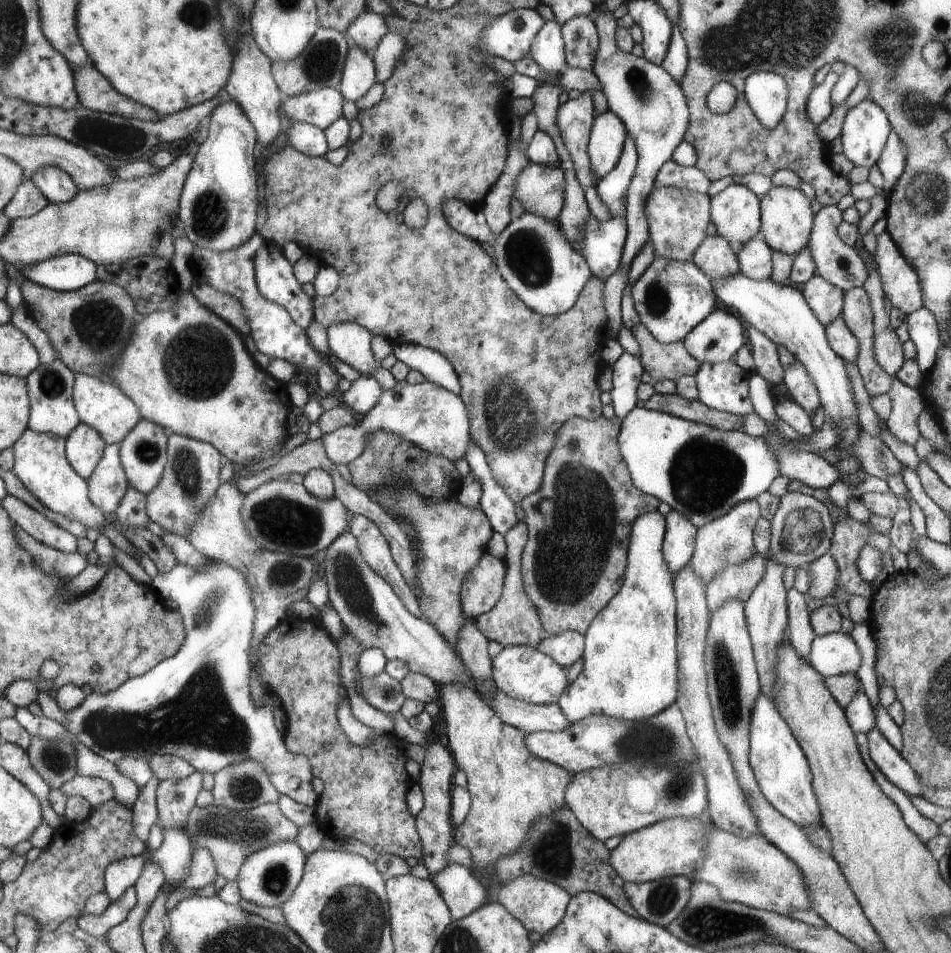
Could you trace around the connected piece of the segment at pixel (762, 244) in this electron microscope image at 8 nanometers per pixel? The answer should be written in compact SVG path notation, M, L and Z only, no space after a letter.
M764 237L739 246L737 258L740 260L741 273L756 282L770 280L773 276L773 251Z

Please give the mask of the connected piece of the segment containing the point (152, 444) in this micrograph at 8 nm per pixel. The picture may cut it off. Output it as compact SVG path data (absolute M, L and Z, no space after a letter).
M142 419L136 428L128 434L122 443L122 460L128 475L129 486L132 486L147 495L157 488L158 482L164 476L165 466L168 464L168 444L172 430L158 426L154 422Z

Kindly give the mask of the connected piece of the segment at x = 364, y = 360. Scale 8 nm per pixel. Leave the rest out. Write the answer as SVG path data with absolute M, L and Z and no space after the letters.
M356 323L332 324L327 328L330 352L360 372L362 376L372 377L374 368L378 368L379 360L371 349L370 332Z

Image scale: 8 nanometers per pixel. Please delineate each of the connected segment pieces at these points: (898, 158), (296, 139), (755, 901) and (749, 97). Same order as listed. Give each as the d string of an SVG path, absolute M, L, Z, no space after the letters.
M896 131L889 134L888 144L877 162L878 168L884 177L883 193L886 195L894 190L896 182L904 172L906 162L906 151L900 136Z
M302 121L294 122L286 131L288 146L310 157L325 156L329 151L324 130Z
M714 825L705 854L705 865L691 879L716 886L721 891L722 899L782 915L792 914L796 910L814 912L805 872L764 836L740 838Z
M756 71L744 82L745 99L760 124L776 128L787 108L788 88L783 76L769 71Z

